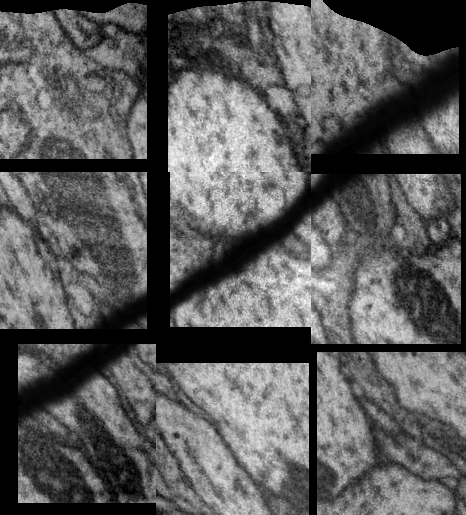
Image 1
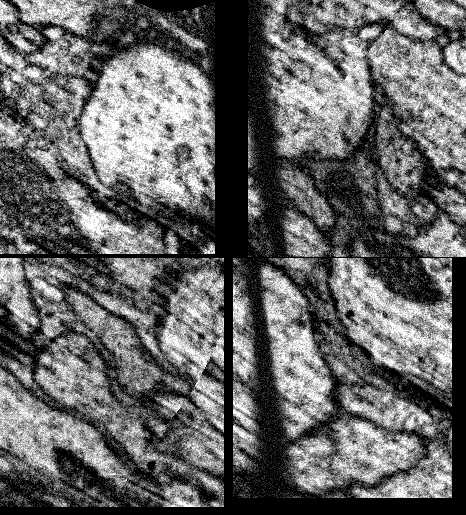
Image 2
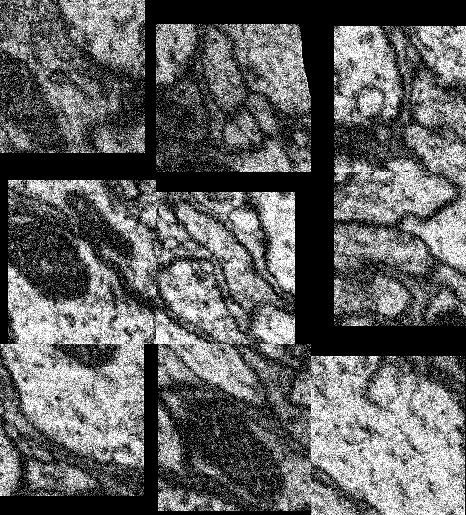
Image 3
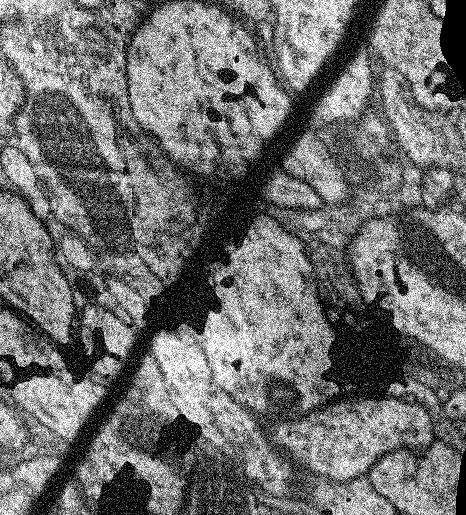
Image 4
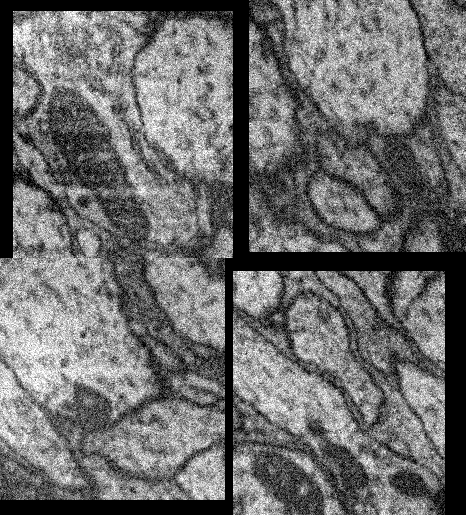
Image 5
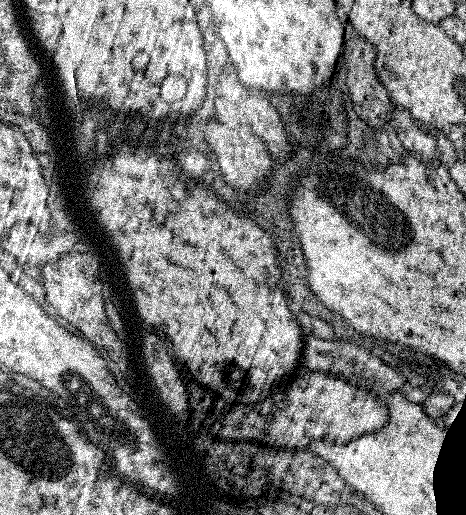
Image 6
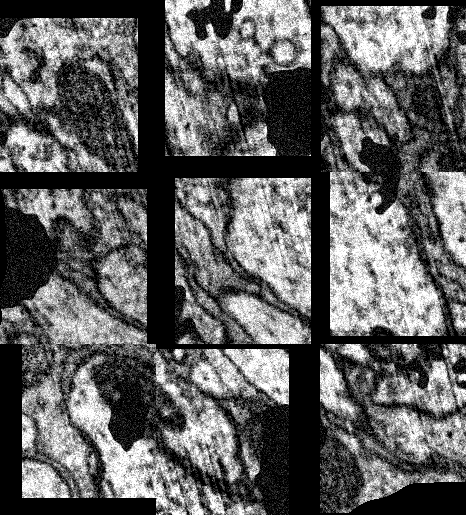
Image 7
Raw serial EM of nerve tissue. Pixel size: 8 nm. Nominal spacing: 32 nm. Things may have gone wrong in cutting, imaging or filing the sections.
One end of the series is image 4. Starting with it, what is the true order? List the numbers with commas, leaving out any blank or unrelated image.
4, 5, 1, 2, 7, 6, 3

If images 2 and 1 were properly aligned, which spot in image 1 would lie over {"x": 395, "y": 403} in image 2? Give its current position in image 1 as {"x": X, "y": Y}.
{"x": 423, "y": 451}

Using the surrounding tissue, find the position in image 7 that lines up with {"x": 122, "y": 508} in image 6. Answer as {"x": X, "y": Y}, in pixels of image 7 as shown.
{"x": 173, "y": 482}

